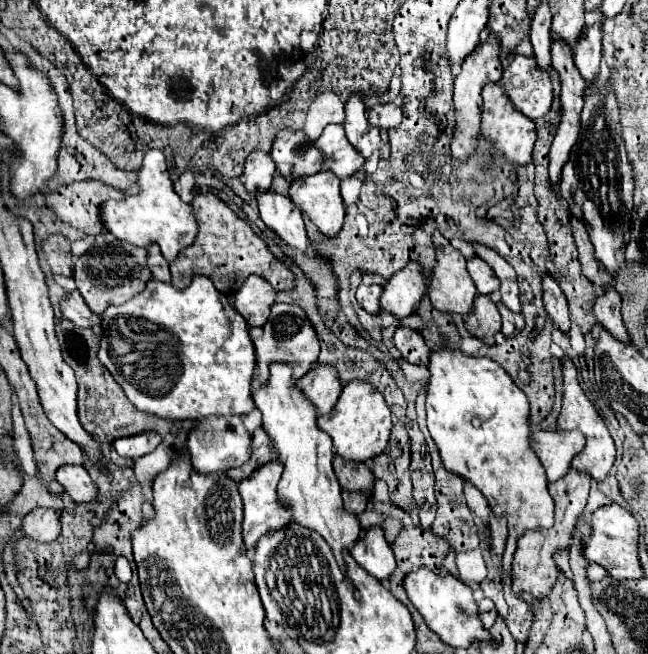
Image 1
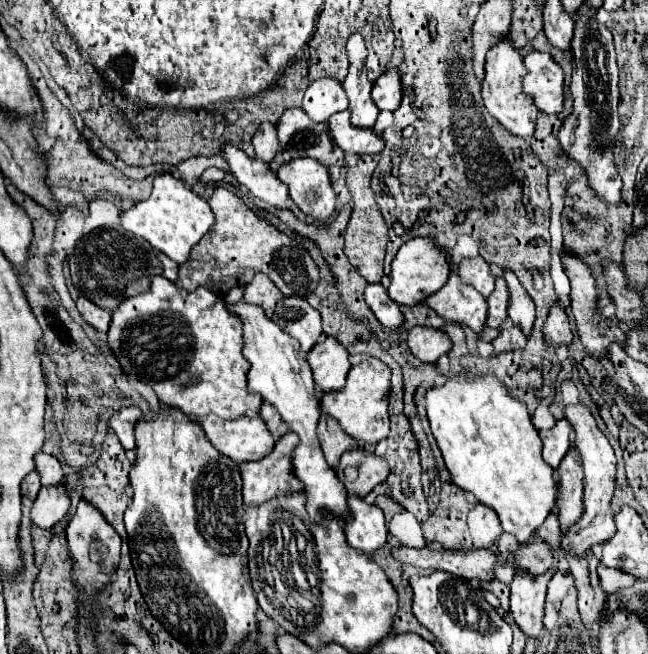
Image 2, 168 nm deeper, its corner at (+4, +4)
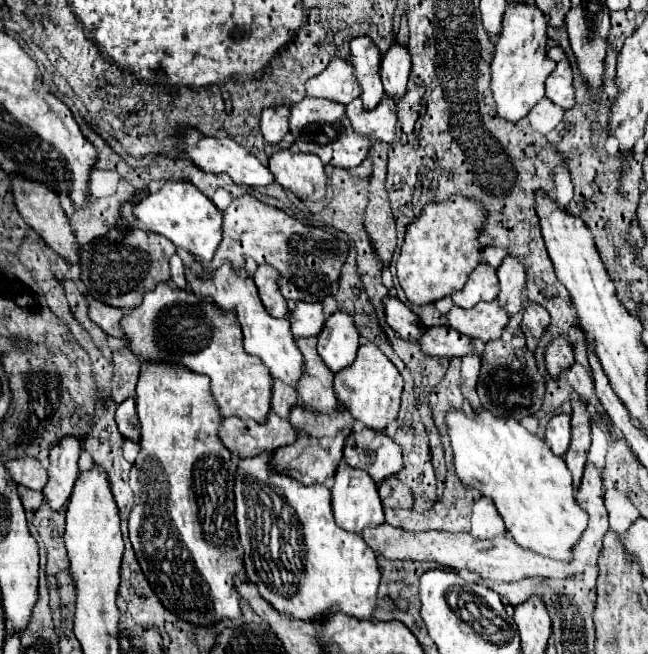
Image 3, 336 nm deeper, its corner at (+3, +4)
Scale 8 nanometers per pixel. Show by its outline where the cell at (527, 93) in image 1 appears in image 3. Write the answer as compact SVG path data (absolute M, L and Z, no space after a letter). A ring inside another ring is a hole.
M554 46L548 50L548 56L550 60L556 62L556 68L554 72L548 76L546 80L546 96L562 106L564 110L572 108L574 106L574 86L572 86L572 68L570 68L570 62L564 54L564 50L560 46Z

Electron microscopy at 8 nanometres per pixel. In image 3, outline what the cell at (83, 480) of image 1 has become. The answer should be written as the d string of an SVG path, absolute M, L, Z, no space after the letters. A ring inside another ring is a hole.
M36 458L8 460L6 468L8 468L10 478L14 480L14 484L26 486L26 488L32 488L32 490L42 490L46 480L48 480L46 468Z

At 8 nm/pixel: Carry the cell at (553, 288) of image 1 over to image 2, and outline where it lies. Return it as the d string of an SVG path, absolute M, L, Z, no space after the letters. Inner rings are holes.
M559 304L551 306L543 332L545 332L545 338L549 340L551 346L567 346L573 340L569 318L567 318L563 306L559 306Z

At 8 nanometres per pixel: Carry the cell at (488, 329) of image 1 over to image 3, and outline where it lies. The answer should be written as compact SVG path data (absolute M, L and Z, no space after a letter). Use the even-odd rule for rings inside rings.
M506 256L498 268L500 278L500 296L498 302L506 308L506 312L516 314L522 310L522 296L526 290L526 268L516 256Z

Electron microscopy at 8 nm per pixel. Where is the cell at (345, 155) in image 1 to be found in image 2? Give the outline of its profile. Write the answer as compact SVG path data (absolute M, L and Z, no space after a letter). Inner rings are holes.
M349 112L333 114L327 120L331 138L345 154L379 154L383 150L383 140L373 130L365 132L363 128L353 128L349 124Z

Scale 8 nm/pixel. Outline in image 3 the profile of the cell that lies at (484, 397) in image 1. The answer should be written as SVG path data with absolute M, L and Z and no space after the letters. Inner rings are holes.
M482 410L470 420L464 412L450 412L446 416L448 436L454 450L454 466L456 474L464 484L478 488L484 496L490 496L506 522L512 538L532 552L538 552L548 558L556 558L562 562L570 562L574 558L572 550L588 526L588 514L580 508L572 488L572 476L566 468L564 460L546 446L546 442L526 428L522 428L514 418L496 418L488 410Z

